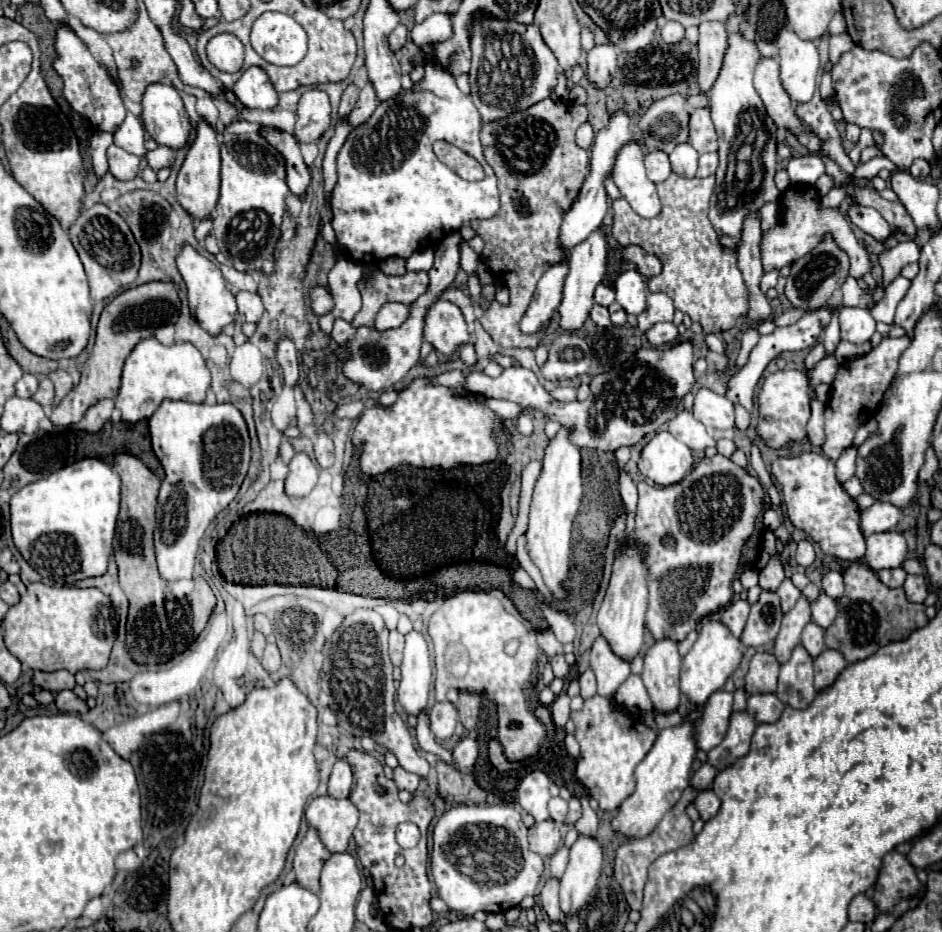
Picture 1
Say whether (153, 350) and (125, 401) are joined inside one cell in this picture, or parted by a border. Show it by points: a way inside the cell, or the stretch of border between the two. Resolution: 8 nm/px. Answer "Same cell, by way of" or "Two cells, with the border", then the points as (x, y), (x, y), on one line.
Same cell, by way of (131, 404)

